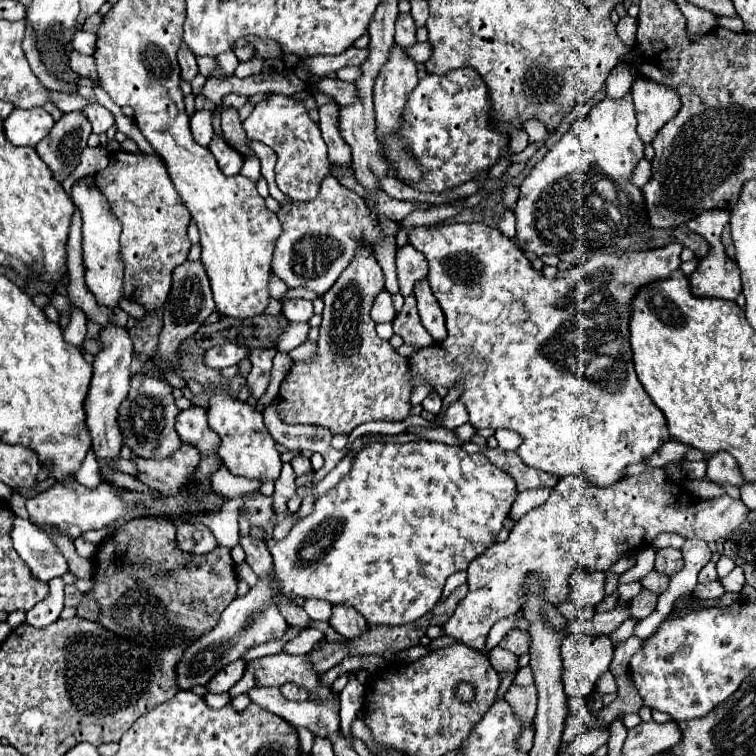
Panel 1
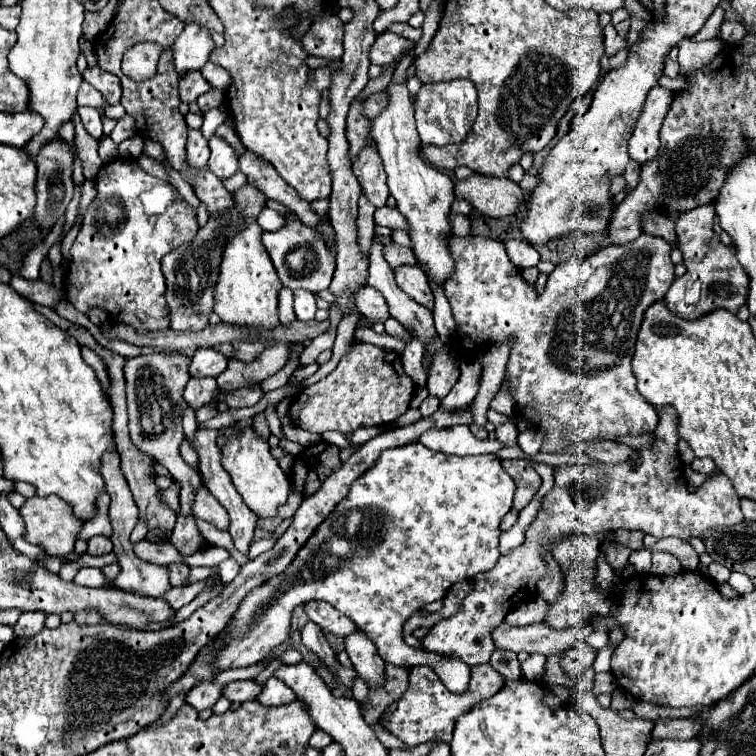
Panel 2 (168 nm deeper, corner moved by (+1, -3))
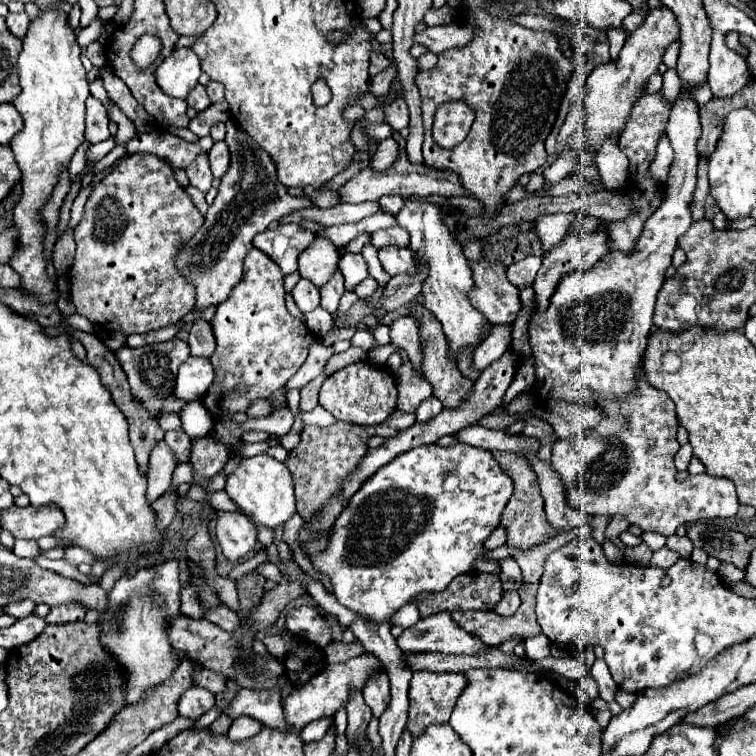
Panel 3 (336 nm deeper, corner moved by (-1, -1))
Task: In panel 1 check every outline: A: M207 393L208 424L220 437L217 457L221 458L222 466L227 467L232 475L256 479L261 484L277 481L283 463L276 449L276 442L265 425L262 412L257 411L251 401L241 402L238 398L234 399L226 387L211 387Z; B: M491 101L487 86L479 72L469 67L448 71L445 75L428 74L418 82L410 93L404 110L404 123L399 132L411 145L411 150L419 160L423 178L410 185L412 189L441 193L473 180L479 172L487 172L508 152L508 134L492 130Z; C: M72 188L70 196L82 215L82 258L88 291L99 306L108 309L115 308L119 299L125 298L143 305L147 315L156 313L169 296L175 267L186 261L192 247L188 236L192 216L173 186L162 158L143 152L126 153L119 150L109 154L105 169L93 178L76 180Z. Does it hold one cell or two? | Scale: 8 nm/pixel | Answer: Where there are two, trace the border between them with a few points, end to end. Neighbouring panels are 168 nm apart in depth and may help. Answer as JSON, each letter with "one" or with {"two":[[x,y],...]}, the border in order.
{"A":"one","B":"one","C":{"two":[[93,178],[96,188],[104,196],[121,227],[118,256],[123,265],[123,297]]}}

